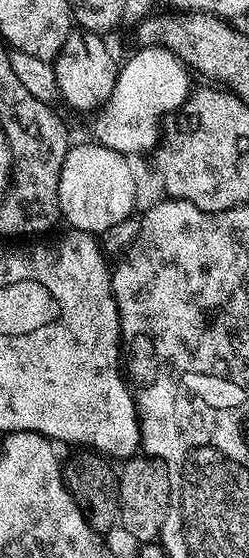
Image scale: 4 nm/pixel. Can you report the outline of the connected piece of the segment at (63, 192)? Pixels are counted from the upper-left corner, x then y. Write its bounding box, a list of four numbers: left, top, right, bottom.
[57,142,135,233]

